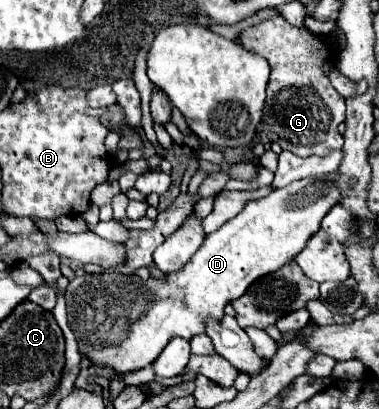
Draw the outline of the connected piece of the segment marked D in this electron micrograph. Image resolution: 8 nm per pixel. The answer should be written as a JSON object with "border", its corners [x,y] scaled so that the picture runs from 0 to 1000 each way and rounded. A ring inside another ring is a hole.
{"border":[[[889,421],[852,425],[852,430],[815,430],[768,445],[752,460],[720,465],[710,479],[662,489],[646,509],[594,543],[578,562],[546,572],[530,606],[509,621],[504,641],[493,641],[478,660],[456,670],[435,670],[435,680],[393,680],[372,689],[361,675],[309,670],[309,665],[272,665],[272,670],[224,670],[203,675],[182,689],[172,714],[177,763],[182,763],[182,802],[193,807],[214,870],[230,870],[245,895],[277,895],[330,919],[340,910],[372,905],[409,885],[409,875],[430,861],[451,826],[472,822],[504,831],[520,817],[541,817],[541,792],[551,782],[583,782],[588,753],[646,719],[646,709],[689,675],[720,670],[747,645],[778,631],[784,616],[805,606],[805,592],[842,562],[852,528],[884,504],[900,484],[894,450],[900,430]]]}

